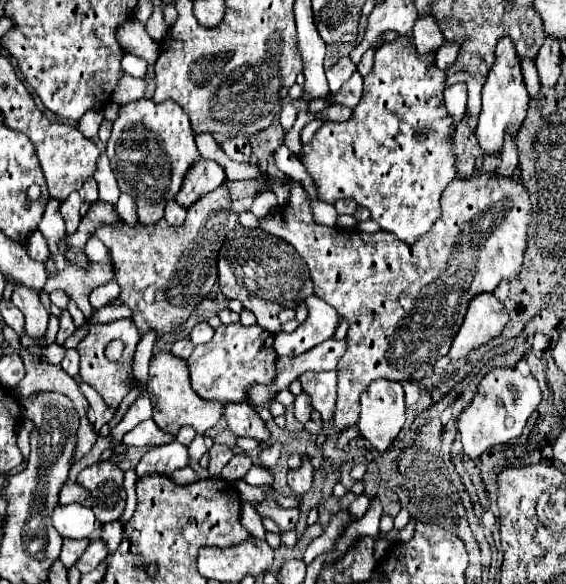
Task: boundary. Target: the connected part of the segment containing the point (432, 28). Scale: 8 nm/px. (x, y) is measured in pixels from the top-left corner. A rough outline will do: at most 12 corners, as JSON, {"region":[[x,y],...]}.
{"region":[[417,17],[413,41],[419,53],[437,51],[443,33],[433,17]]}

